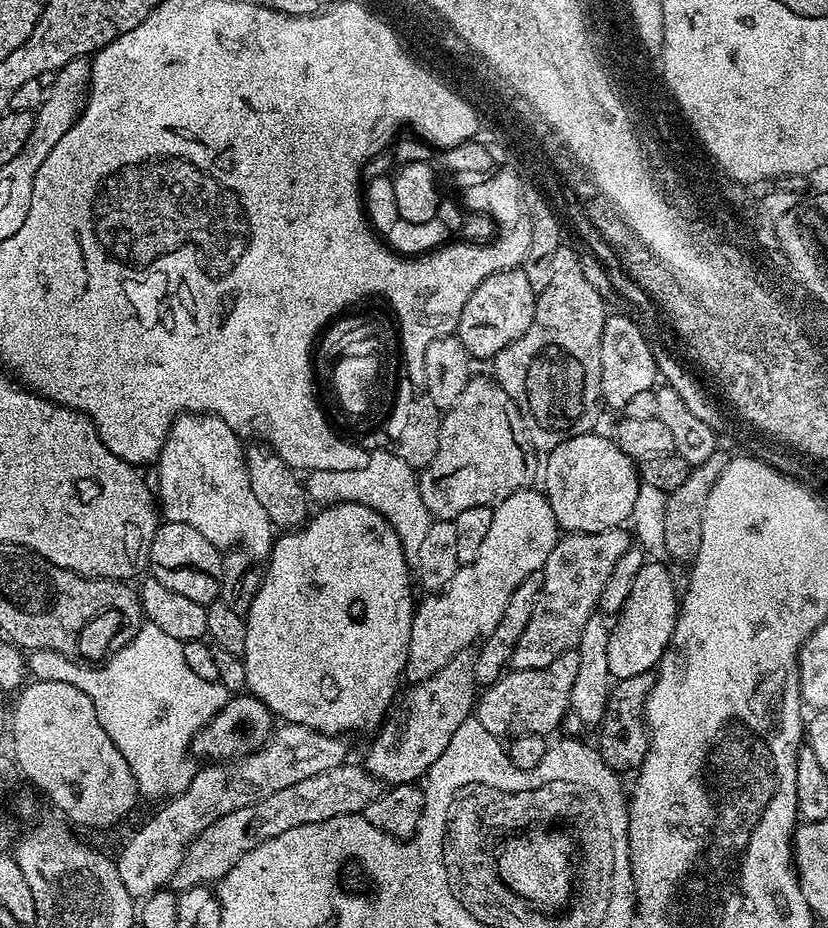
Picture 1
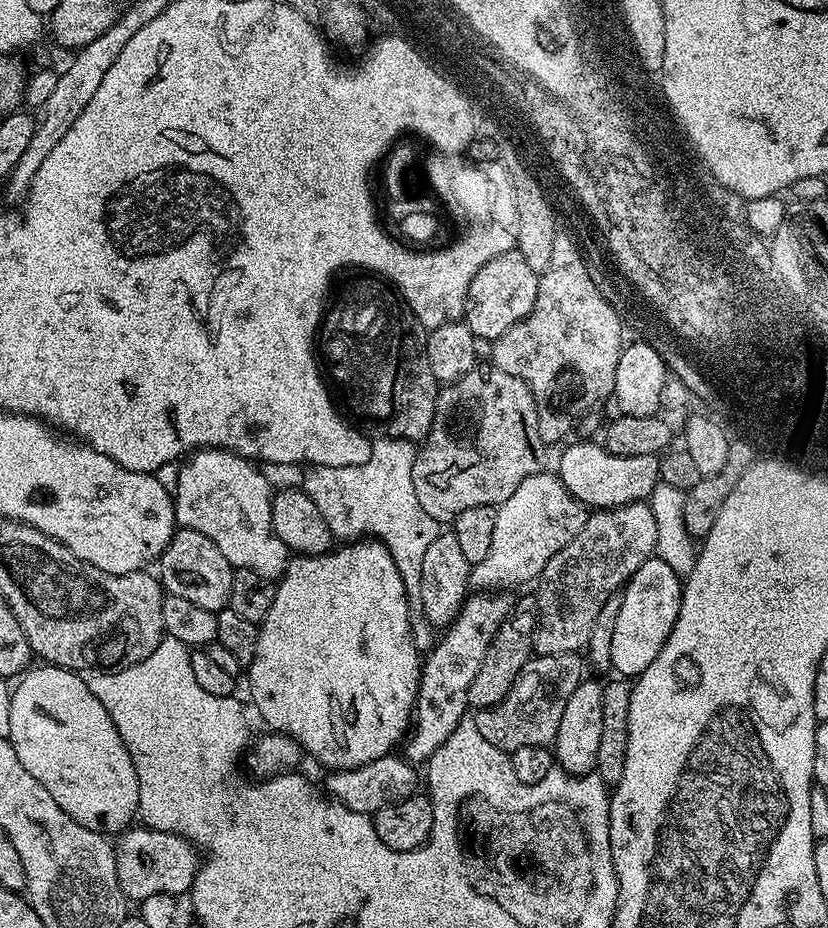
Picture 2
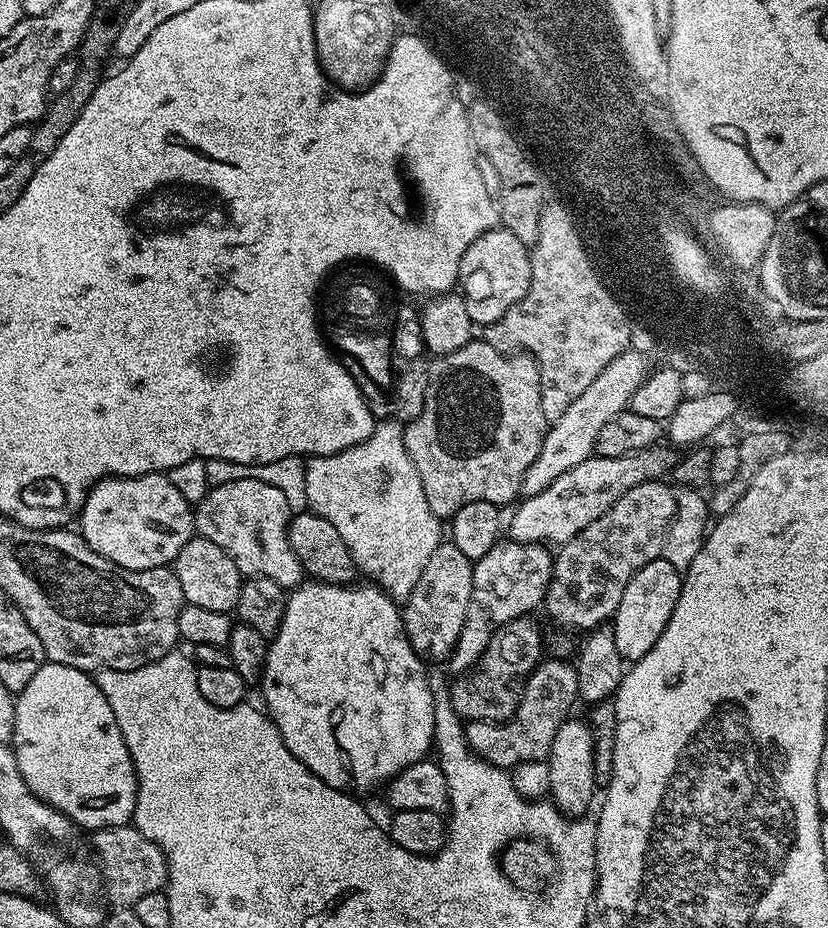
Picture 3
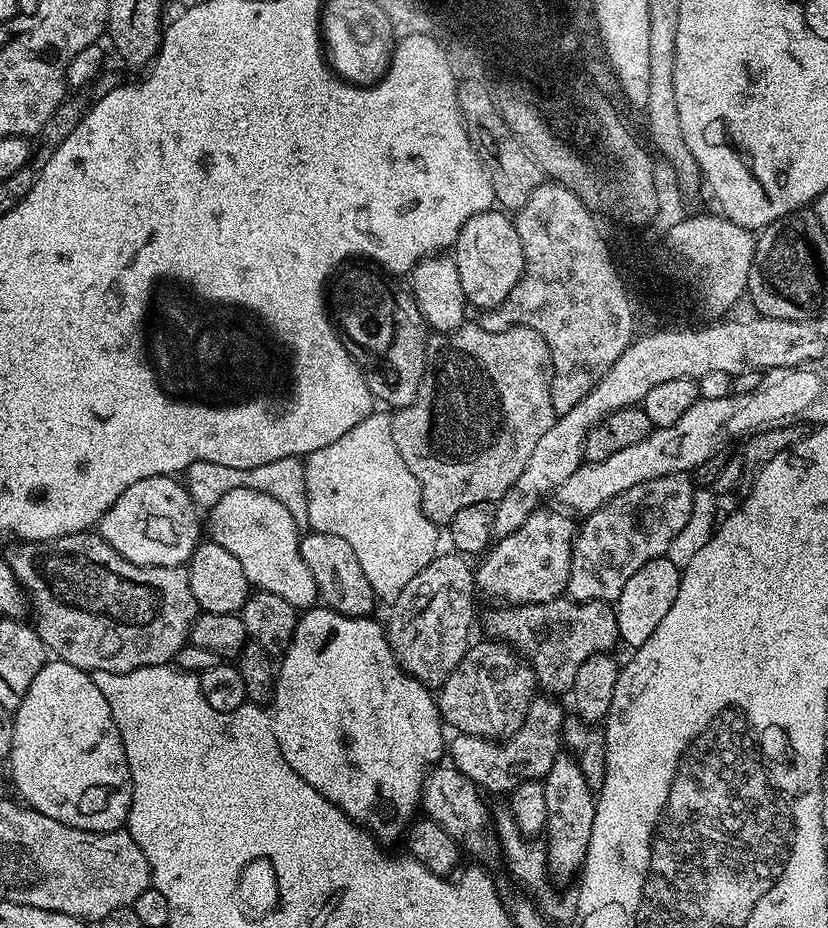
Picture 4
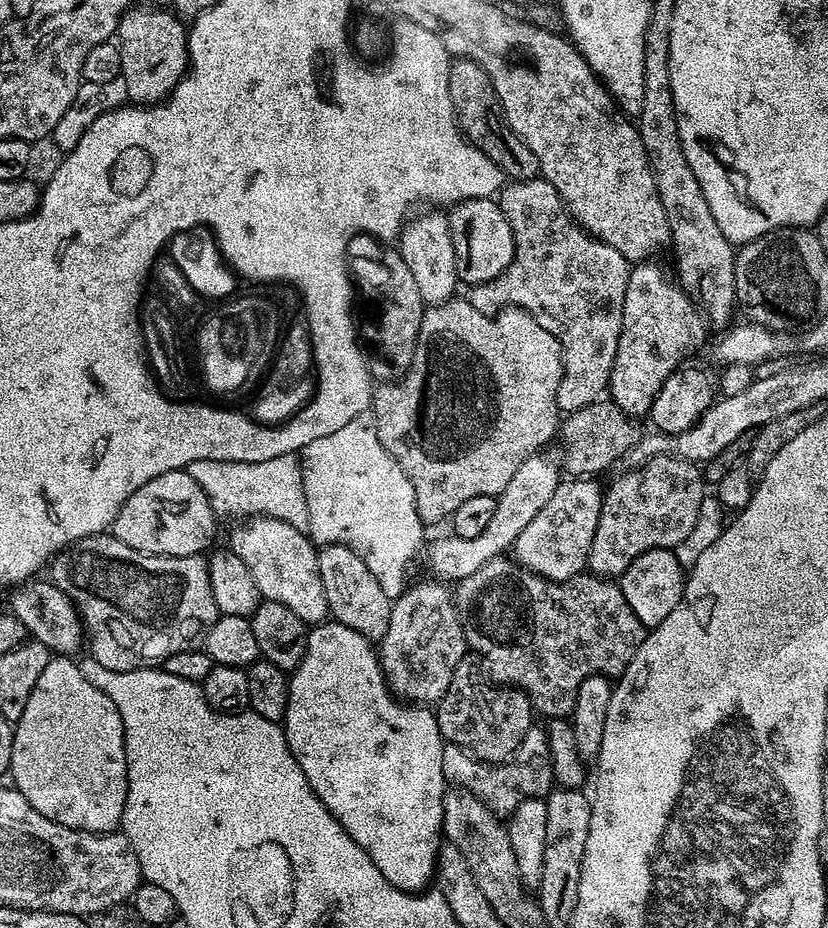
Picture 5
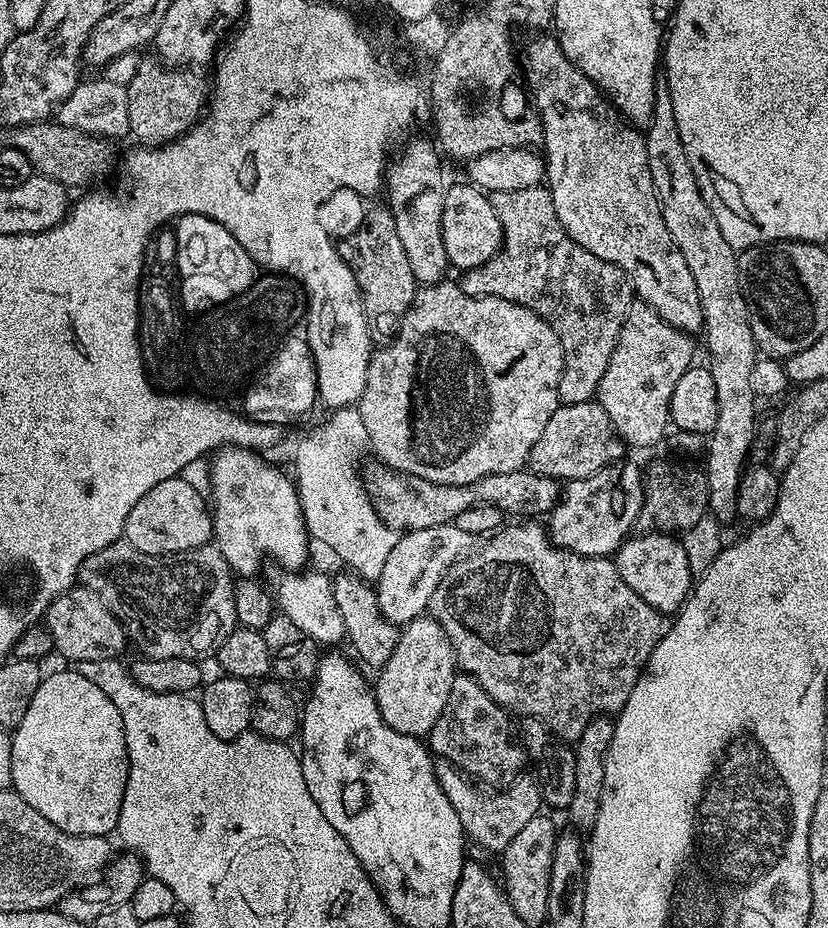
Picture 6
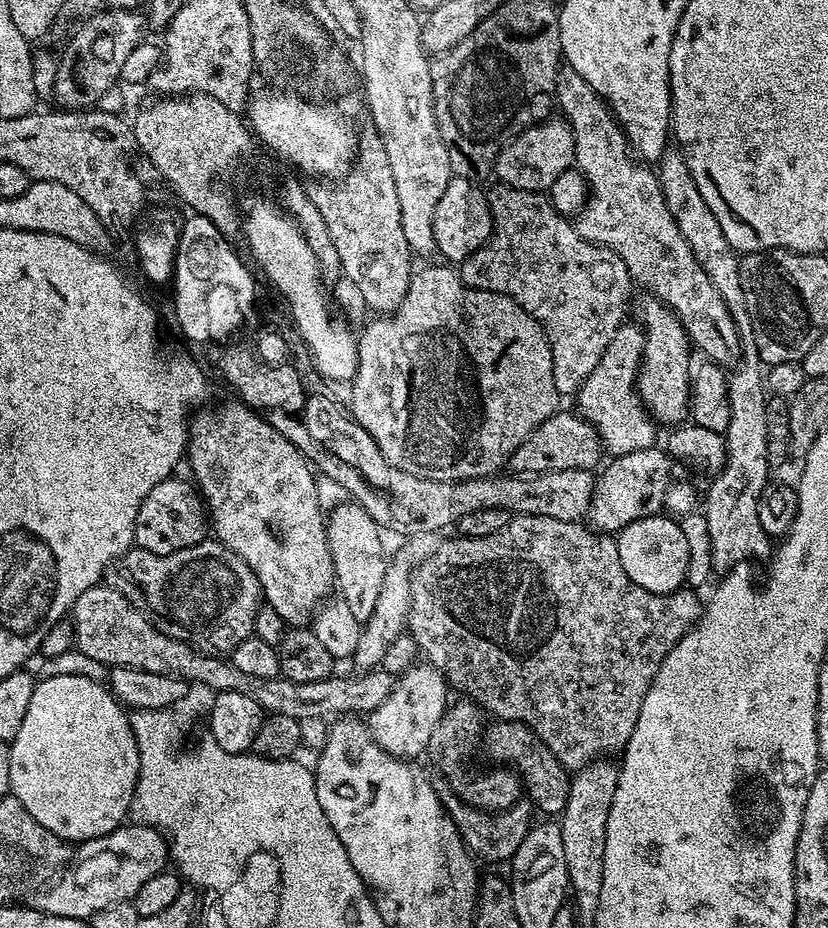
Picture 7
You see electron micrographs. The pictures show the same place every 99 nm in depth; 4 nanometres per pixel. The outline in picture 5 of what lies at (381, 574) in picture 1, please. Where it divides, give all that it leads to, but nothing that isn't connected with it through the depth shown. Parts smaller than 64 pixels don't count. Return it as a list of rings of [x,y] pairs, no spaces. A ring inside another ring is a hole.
[[[325,622],[315,625],[309,631],[306,642],[306,654],[302,662],[292,671],[288,678],[288,701],[286,702],[286,714],[282,721],[284,737],[290,746],[290,754],[302,766],[302,774],[306,774],[306,782],[310,782],[312,793],[319,798],[322,806],[334,814],[334,818],[370,854],[374,866],[382,870],[382,878],[390,882],[398,890],[403,892],[421,893],[433,883],[436,870],[436,857],[440,854],[442,833],[444,830],[444,794],[446,781],[442,774],[442,750],[446,743],[438,730],[435,711],[431,707],[421,706],[416,702],[405,702],[392,695],[388,684],[384,681],[384,671],[380,668],[380,658],[373,641],[367,640],[358,630],[350,630],[350,626]]]

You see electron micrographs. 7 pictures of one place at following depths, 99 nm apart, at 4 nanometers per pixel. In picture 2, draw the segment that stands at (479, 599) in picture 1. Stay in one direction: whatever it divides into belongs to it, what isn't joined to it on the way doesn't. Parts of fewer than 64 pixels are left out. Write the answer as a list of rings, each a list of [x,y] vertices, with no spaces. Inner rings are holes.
[[[547,470],[535,472],[496,508],[490,550],[482,562],[471,565],[469,585],[481,593],[492,594],[497,590],[512,590],[508,588],[527,580],[535,581],[546,562],[582,530],[588,517],[585,506],[568,492],[559,475],[551,476]]]

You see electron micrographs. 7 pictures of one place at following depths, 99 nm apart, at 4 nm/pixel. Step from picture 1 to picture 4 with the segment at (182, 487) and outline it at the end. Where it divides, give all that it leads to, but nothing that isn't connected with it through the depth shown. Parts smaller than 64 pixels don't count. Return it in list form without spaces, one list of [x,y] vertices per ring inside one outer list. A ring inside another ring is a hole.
[[[248,488],[230,490],[206,512],[206,532],[211,543],[230,550],[238,558],[253,589],[278,594],[290,606],[307,610],[317,603],[318,593],[310,566],[302,562],[301,529],[296,527],[289,510],[277,498]],[[208,516],[208,520],[207,520]]]

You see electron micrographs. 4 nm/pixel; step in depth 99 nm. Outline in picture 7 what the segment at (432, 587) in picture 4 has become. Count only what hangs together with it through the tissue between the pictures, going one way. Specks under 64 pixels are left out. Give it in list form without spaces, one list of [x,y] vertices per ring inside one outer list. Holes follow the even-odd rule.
[[[417,662],[403,672],[396,682],[396,688],[382,702],[382,706],[367,713],[366,723],[374,742],[382,746],[392,756],[401,758],[420,758],[428,752],[430,733],[438,726],[438,718],[442,718],[445,708],[450,703],[450,685],[437,668],[427,662]]]

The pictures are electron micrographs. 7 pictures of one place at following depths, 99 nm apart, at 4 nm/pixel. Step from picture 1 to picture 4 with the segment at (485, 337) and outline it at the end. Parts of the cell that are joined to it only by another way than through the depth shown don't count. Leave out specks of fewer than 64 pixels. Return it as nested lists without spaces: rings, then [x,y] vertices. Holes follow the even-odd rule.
[[[500,210],[474,214],[474,218],[467,220],[456,239],[454,255],[464,299],[471,307],[473,304],[476,310],[501,304],[524,273],[524,255],[518,230],[513,217]]]

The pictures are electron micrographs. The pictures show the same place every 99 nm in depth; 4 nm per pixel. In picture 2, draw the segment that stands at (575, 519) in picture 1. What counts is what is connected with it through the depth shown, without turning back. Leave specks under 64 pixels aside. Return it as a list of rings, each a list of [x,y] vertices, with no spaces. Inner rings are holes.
[[[576,442],[560,456],[558,475],[567,490],[585,507],[596,510],[645,501],[659,484],[661,457],[656,455],[614,455],[601,443]]]

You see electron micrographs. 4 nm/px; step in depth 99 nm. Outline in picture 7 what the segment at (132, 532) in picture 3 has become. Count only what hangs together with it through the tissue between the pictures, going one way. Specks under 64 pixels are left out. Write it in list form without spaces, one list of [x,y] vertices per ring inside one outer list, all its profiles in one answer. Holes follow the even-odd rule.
[[[169,478],[146,494],[136,519],[135,547],[145,548],[154,554],[174,554],[200,543],[205,536],[206,505],[191,483]]]

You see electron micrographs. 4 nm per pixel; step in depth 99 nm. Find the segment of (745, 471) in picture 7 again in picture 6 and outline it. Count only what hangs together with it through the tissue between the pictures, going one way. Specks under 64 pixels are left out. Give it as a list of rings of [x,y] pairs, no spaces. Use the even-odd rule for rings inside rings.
[[[667,79],[656,81],[654,114],[646,125],[643,137],[646,162],[650,166],[650,178],[654,182],[666,230],[670,230],[676,249],[682,258],[686,258],[686,266],[690,266],[690,274],[694,274],[694,283],[698,285],[698,298],[702,302],[704,315],[702,336],[708,339],[708,352],[712,355],[710,367],[714,386],[718,389],[718,422],[706,440],[708,507],[717,520],[735,521],[740,477],[749,463],[758,419],[758,397],[750,382],[758,349],[748,317],[748,303],[738,282],[738,252],[730,246],[730,242],[726,242],[726,238],[722,238],[722,230],[718,230],[718,222],[714,222],[714,214],[710,214],[706,198],[702,198],[694,170],[690,170],[690,158],[686,158],[682,134],[678,134],[678,121],[674,118],[674,102],[670,102]]]

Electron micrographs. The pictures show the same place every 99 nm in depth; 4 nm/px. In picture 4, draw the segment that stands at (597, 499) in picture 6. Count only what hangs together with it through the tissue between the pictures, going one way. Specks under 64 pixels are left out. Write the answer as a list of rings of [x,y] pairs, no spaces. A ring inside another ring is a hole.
[[[548,506],[537,508],[514,534],[499,537],[483,553],[480,568],[478,564],[474,572],[476,587],[483,595],[485,592],[488,596],[497,596],[500,599],[497,601],[512,606],[541,604],[565,595],[578,524],[567,511],[555,511],[551,512]]]

